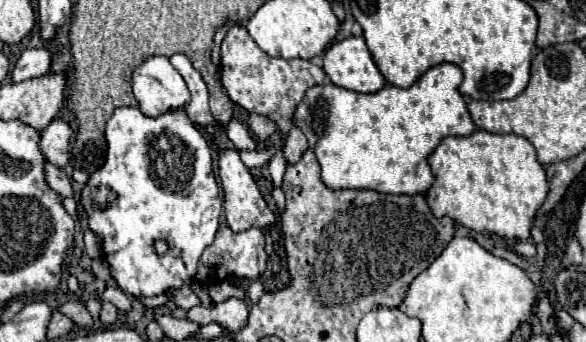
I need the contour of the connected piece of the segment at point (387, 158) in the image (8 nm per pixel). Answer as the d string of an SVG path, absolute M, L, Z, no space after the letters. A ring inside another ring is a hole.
M440 63L428 69L412 87L402 89L386 85L376 93L356 93L338 85L316 85L304 93L304 99L294 111L292 123L308 137L310 149L314 149L322 167L322 181L330 189L374 189L378 193L426 193L434 175L428 165L430 153L450 135L472 135L476 131L470 119L468 105L458 91L462 83L462 71L454 63Z

